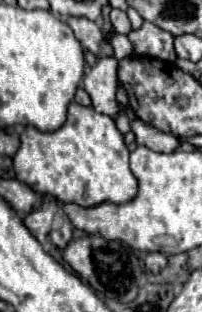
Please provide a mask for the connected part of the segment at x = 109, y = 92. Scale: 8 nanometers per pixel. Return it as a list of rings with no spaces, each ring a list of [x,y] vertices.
[[[101,58],[83,80],[83,88],[93,100],[93,108],[101,114],[117,118],[123,110],[115,98],[117,90],[117,60],[115,58]]]

